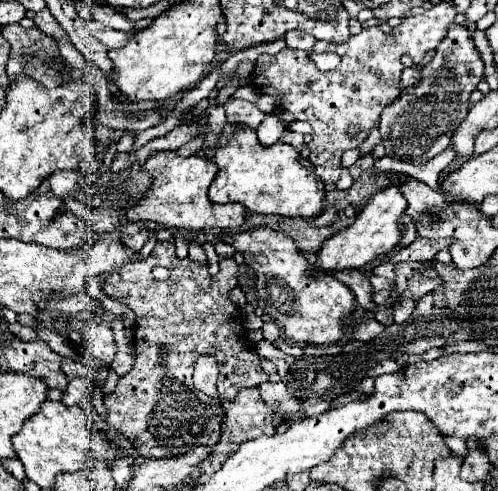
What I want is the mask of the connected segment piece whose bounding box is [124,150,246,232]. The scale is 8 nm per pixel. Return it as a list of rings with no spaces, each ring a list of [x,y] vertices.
[[[162,150],[150,154],[140,168],[152,178],[152,186],[148,188],[144,198],[124,206],[126,218],[130,222],[152,222],[190,232],[200,232],[204,228],[236,230],[244,224],[244,212],[246,212],[244,206],[210,202],[208,186],[216,176],[216,164],[212,160],[198,154],[184,158],[178,152]]]

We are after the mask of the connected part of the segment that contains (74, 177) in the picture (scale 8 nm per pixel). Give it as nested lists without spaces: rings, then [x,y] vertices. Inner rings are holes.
[[[60,170],[60,174],[52,174],[52,178],[48,178],[52,192],[62,200],[66,196],[74,196],[74,188],[78,180],[80,180],[78,172],[72,172],[72,170]]]

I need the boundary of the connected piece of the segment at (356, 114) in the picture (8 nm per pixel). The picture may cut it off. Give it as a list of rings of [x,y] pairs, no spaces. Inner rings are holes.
[[[440,2],[418,16],[404,18],[396,28],[392,28],[392,32],[382,32],[378,26],[374,26],[362,30],[358,36],[352,36],[344,44],[316,42],[310,52],[284,48],[274,56],[258,56],[252,74],[258,92],[274,96],[278,108],[292,112],[298,120],[304,120],[312,126],[314,132],[312,140],[308,142],[308,158],[322,182],[338,182],[340,158],[344,150],[358,148],[364,138],[368,138],[372,126],[378,122],[380,112],[402,94],[400,80],[404,64],[400,62],[400,56],[408,54],[412,58],[422,58],[428,50],[436,48],[442,42],[448,26],[454,22],[454,16],[454,6],[448,2]],[[312,52],[336,52],[342,62],[332,72],[320,72],[310,60]],[[350,126],[360,126],[362,132],[358,138],[348,136],[346,130]]]

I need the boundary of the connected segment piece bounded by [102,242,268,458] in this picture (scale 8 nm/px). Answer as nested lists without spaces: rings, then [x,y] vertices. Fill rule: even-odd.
[[[174,242],[156,244],[148,258],[136,258],[116,268],[104,280],[102,290],[136,312],[136,362],[132,370],[118,380],[114,394],[104,398],[104,406],[108,408],[106,420],[134,444],[140,456],[172,458],[196,446],[214,446],[218,442],[224,410],[218,400],[192,386],[198,356],[216,356],[220,380],[238,380],[240,388],[260,386],[260,382],[268,380],[258,354],[242,346],[242,316],[228,300],[228,292],[234,286],[238,286],[238,264],[234,258],[220,258],[220,272],[210,276],[208,266],[200,266],[188,258],[180,260]],[[154,266],[168,268],[170,276],[156,280],[152,276]]]

